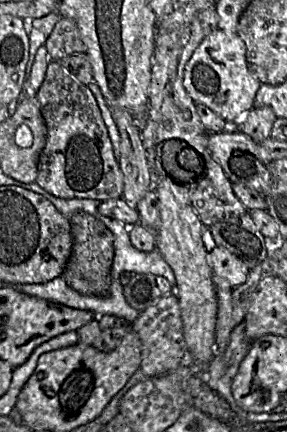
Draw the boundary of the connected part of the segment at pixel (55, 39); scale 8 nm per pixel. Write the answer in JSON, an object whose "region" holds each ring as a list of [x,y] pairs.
{"region":[[[61,17],[56,23],[44,46],[49,58],[55,61],[76,53],[85,53],[76,23],[66,17]]]}

